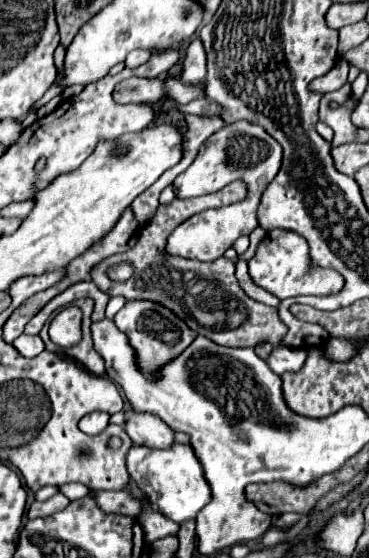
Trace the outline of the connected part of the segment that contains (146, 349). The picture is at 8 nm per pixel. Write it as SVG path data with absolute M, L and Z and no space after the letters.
M146 300L126 302L126 306L114 316L114 324L128 336L128 342L136 352L136 364L140 366L140 372L146 374L146 378L152 382L160 378L160 366L164 366L164 362L172 362L172 358L178 358L178 354L182 354L182 350L186 350L188 344L192 344L196 338L196 332L192 332L168 308Z

